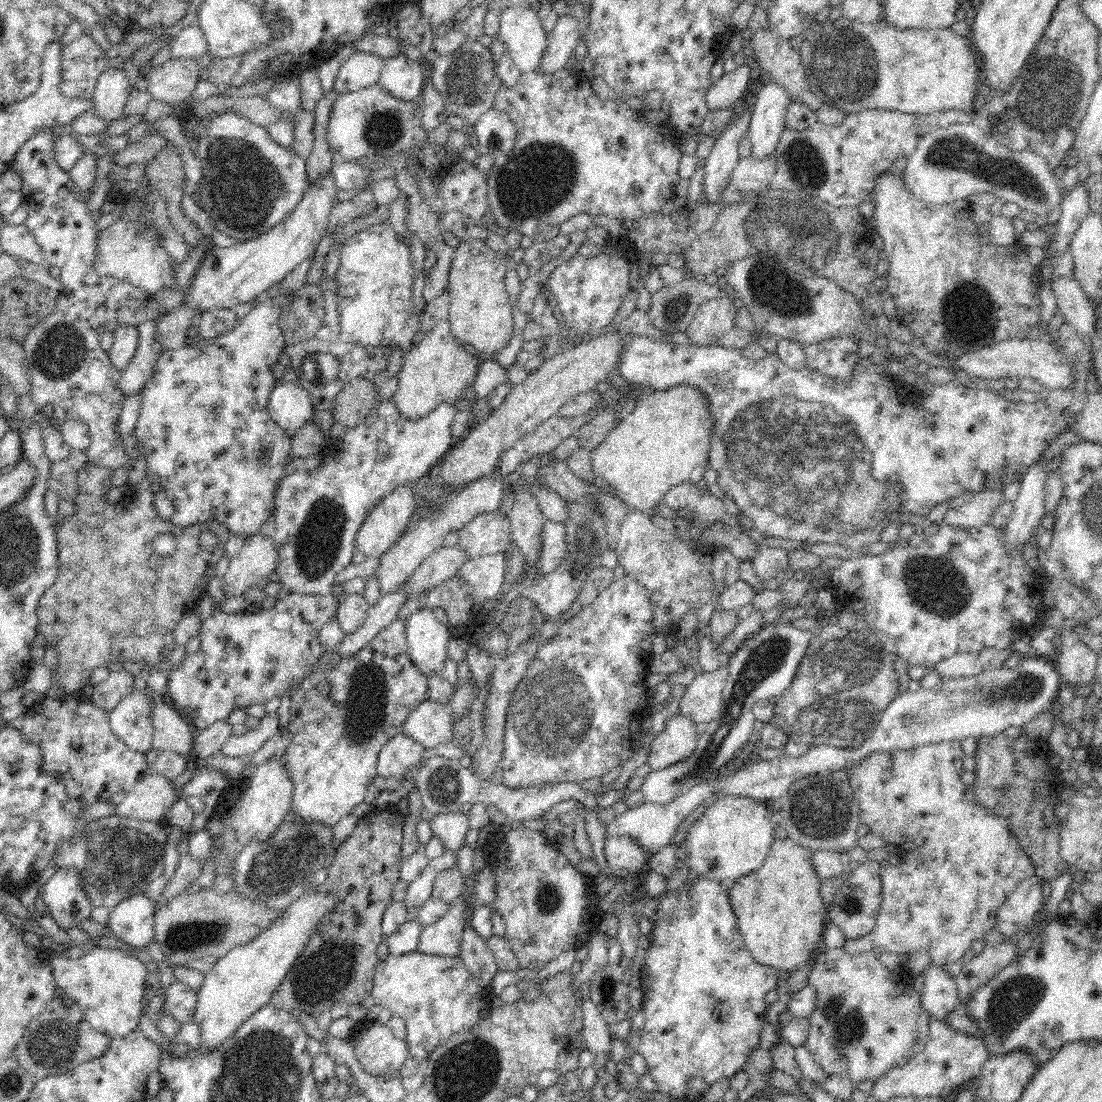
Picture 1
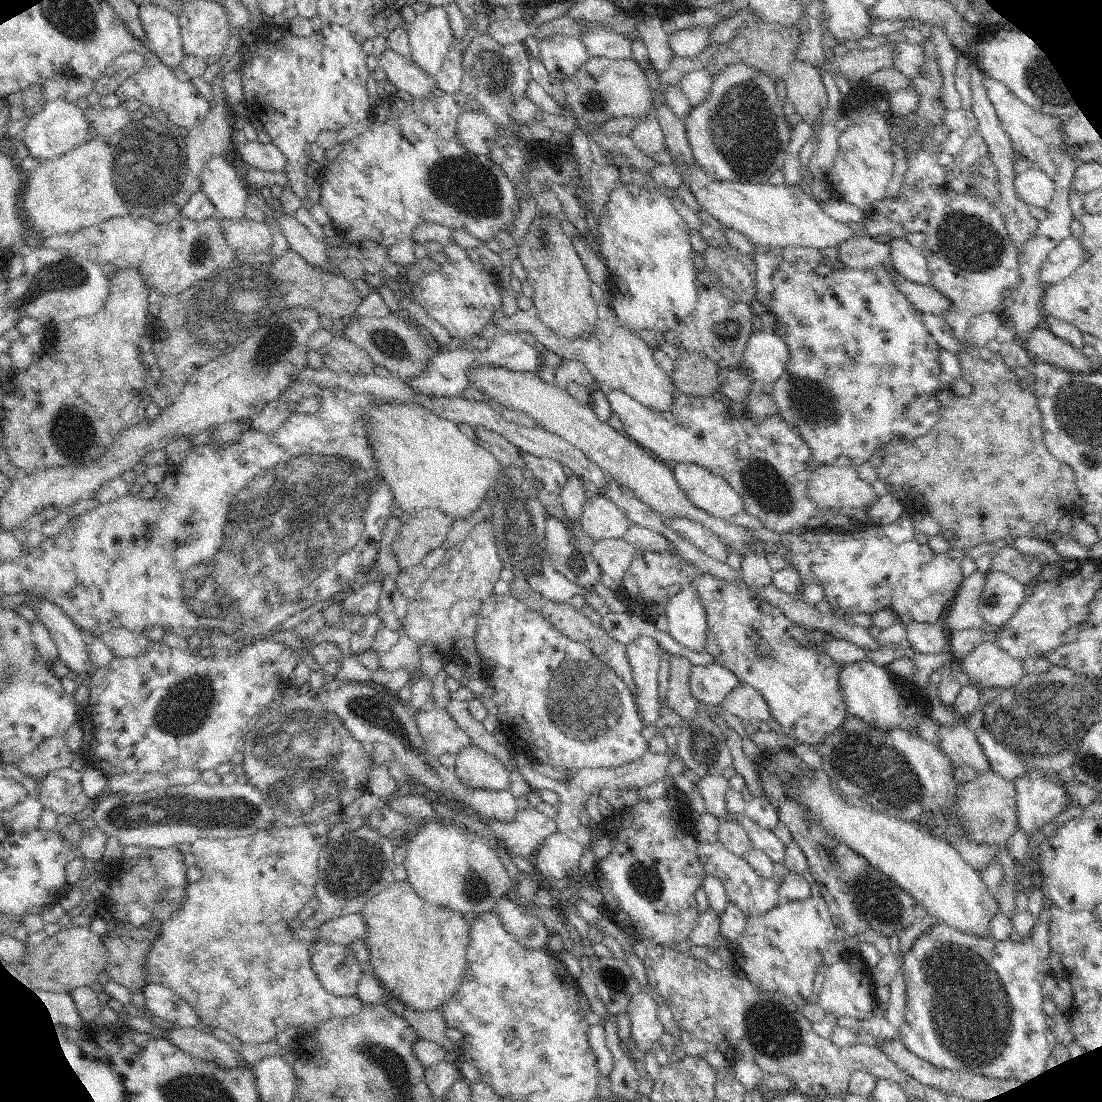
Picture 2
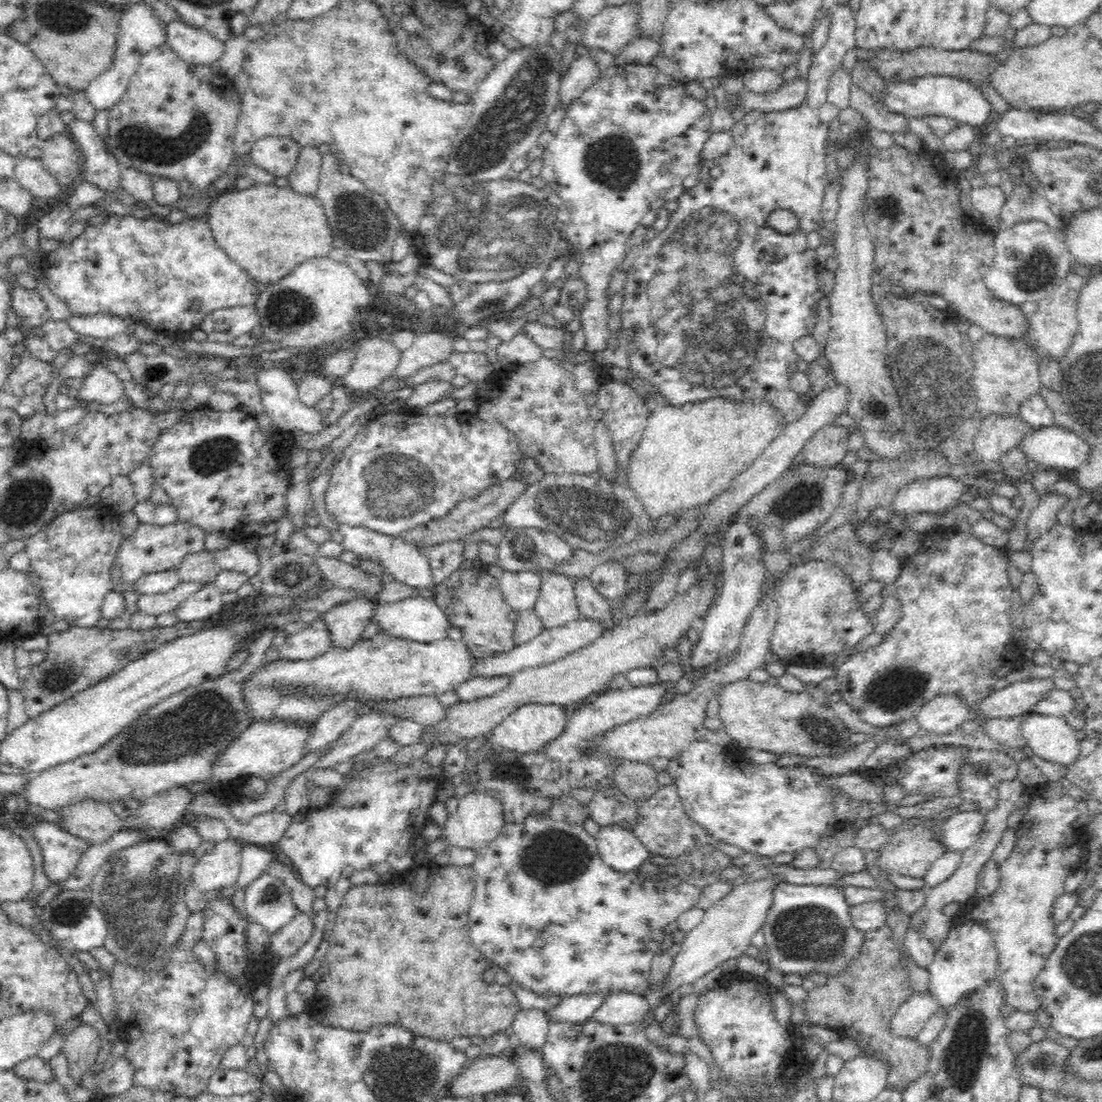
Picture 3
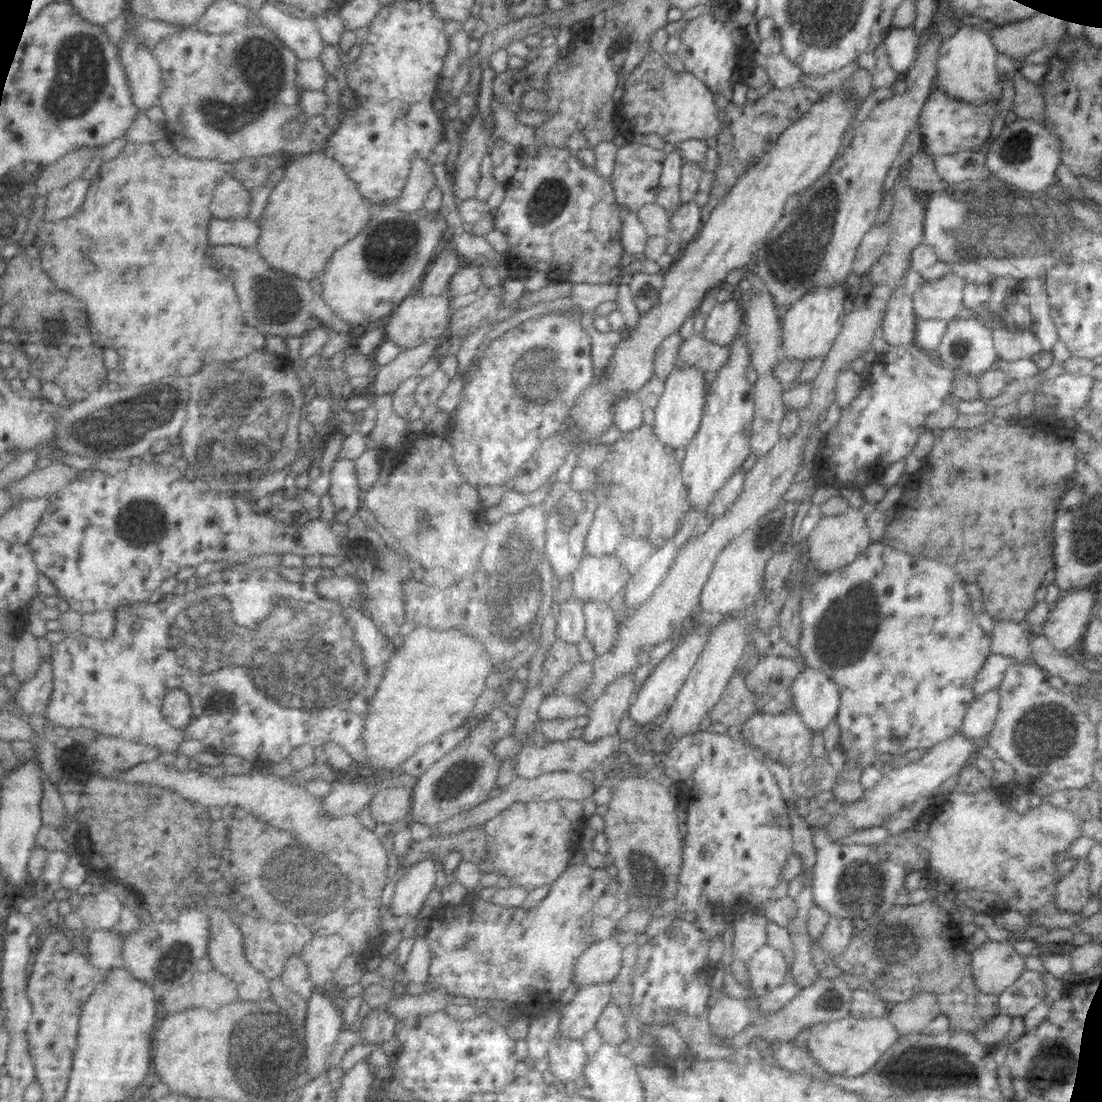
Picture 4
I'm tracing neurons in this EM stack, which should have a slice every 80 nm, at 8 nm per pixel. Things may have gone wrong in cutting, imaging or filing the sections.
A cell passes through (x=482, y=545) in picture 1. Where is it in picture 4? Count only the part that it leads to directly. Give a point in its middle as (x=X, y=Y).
(x=596, y=579)

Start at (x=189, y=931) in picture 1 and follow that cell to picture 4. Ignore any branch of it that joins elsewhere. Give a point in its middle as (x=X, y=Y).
(x=923, y=177)

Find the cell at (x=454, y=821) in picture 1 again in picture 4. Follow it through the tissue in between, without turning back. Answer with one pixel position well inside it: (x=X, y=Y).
(x=634, y=237)

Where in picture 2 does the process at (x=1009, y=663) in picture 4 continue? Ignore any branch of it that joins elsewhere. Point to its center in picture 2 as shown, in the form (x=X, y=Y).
(x=927, y=300)

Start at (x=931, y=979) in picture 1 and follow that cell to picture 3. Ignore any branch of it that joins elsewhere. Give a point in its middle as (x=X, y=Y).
(x=196, y=48)

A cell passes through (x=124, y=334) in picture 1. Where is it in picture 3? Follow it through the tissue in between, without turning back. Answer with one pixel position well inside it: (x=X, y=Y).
(x=621, y=1009)

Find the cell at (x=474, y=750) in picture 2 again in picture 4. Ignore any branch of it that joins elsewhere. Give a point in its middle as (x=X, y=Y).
(x=419, y=317)

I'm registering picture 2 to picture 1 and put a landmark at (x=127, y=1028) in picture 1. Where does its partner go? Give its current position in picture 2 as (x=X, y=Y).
(x=1069, y=903)

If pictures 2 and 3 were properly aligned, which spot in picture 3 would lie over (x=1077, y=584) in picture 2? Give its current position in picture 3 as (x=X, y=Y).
(x=248, y=976)

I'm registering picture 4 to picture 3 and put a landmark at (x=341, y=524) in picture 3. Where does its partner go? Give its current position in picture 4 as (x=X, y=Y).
(x=594, y=331)

